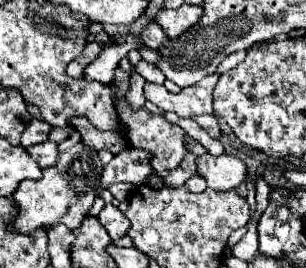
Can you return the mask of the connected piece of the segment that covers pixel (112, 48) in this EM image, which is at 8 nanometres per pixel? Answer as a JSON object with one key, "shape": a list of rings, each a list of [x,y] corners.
{"shape":[[[135,33],[133,35],[127,35],[125,39],[115,39],[117,43],[115,45],[109,45],[101,57],[97,57],[91,65],[87,65],[85,69],[85,79],[99,79],[103,81],[105,85],[109,85],[109,81],[113,81],[113,69],[117,67],[119,59],[123,55],[127,55],[131,49],[135,49],[133,45],[133,39],[135,39]]]}

